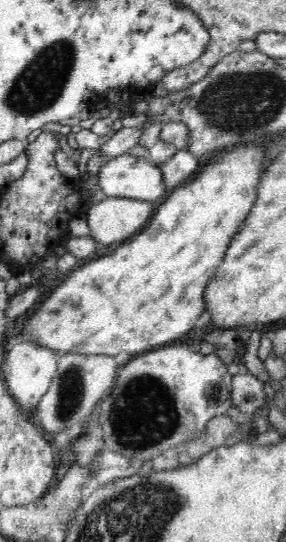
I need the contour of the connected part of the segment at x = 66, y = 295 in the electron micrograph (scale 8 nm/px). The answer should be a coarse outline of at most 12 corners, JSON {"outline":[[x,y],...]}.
{"outline":[[257,143],[203,158],[22,337],[133,356],[181,338],[257,200]]}

